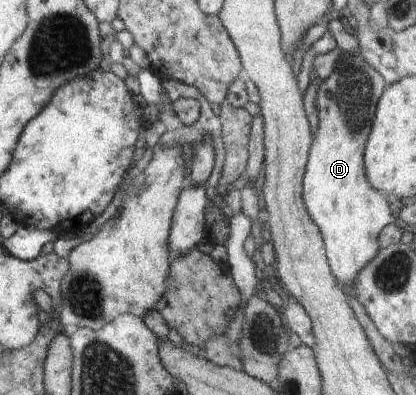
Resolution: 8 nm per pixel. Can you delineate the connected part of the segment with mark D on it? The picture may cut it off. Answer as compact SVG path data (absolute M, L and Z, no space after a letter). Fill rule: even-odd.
M343 52L331 76L319 85L319 124L309 151L301 196L310 219L323 239L331 274L351 290L356 276L378 254L379 235L384 226L395 223L390 199L368 184L363 164L365 145L382 92L382 76L362 58L360 52Z

